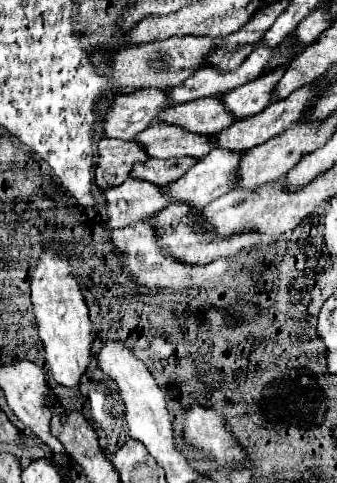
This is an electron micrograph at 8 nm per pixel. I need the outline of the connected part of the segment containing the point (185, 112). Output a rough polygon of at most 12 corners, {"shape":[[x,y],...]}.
{"shape":[[217,97],[169,105],[155,117],[197,135],[235,123]]}

